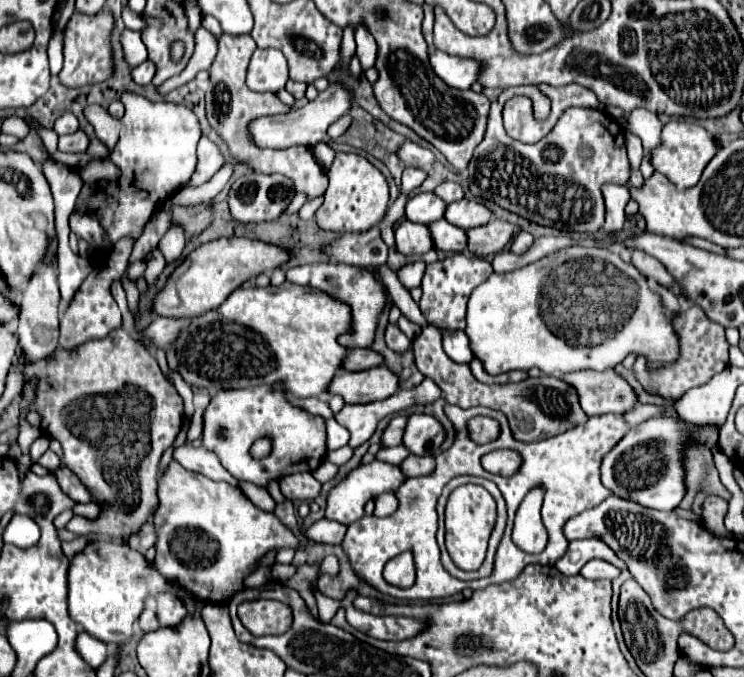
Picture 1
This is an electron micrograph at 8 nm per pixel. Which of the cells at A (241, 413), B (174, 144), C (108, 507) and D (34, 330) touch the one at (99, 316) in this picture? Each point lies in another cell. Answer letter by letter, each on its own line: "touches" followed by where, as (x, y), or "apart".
A: apart
B: touches (123, 236)
C: touches (88, 340)
D: touches (59, 326)

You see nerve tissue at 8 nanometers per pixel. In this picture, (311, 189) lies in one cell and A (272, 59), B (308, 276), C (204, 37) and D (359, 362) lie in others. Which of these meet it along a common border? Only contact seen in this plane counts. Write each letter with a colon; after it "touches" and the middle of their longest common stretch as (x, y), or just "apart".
A: touches (247, 84)
B: apart
C: touches (215, 56)
D: apart

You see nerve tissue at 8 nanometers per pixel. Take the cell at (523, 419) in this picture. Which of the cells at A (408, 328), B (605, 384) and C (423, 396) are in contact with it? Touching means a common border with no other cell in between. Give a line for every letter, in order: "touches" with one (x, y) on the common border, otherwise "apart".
A: touches (418, 335)
B: touches (576, 393)
C: touches (434, 382)

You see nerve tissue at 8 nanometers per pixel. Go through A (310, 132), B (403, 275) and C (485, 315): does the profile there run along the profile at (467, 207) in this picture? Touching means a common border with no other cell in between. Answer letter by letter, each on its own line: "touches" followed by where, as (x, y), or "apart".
A: apart
B: apart
C: apart

